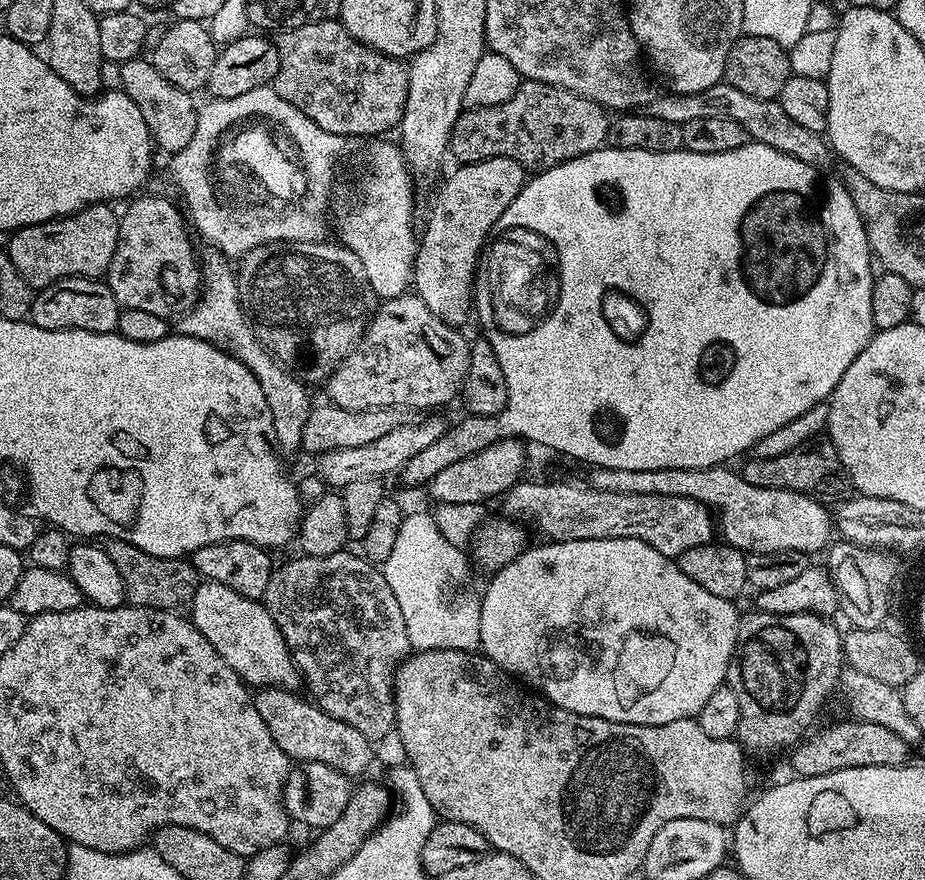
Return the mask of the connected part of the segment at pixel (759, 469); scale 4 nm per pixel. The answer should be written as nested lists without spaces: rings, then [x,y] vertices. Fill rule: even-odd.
[[[827,438],[810,440],[794,450],[789,450],[788,453],[780,455],[779,458],[758,458],[757,460],[748,458],[744,462],[742,475],[746,482],[750,482],[750,486],[794,490],[807,496],[823,498],[825,501],[836,499],[839,501],[845,495],[843,492],[849,491],[850,488],[850,481],[844,475],[844,467],[838,458],[836,448]]]

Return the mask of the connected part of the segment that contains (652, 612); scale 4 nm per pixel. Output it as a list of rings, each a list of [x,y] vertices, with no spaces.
[[[594,538],[543,543],[537,548],[525,547],[518,558],[491,573],[492,581],[489,582],[484,596],[479,597],[480,648],[483,655],[489,656],[509,676],[535,690],[549,704],[557,704],[562,710],[579,716],[606,718],[610,722],[623,724],[665,724],[699,717],[710,694],[714,694],[714,690],[725,683],[728,675],[728,663],[732,661],[736,635],[740,629],[741,613],[736,612],[737,605],[726,598],[718,598],[718,594],[710,594],[710,590],[698,586],[698,582],[686,578],[673,557],[654,550],[654,546],[638,538]]]

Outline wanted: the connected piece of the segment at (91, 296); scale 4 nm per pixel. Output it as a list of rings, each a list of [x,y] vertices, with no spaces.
[[[68,276],[39,289],[32,298],[31,323],[46,330],[86,330],[87,332],[116,332],[121,306],[107,283],[100,278]]]

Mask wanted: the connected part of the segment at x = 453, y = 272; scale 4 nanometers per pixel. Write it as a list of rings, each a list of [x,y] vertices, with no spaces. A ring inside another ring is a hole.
[[[499,156],[456,166],[437,190],[432,213],[428,216],[428,229],[418,240],[414,292],[434,314],[438,314],[438,318],[442,318],[442,322],[464,326],[468,316],[470,320],[473,315],[478,261],[498,218],[502,218],[506,206],[514,202],[525,182],[526,169],[510,158]]]

